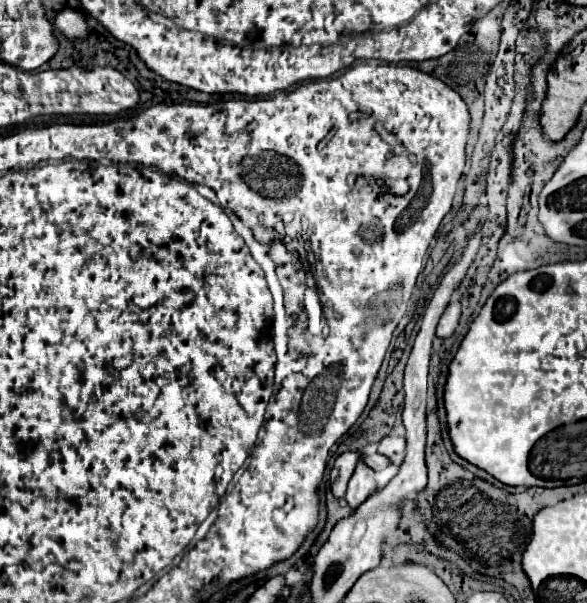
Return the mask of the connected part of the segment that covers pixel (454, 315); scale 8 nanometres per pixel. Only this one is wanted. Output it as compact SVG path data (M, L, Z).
M452 301L440 317L440 323L436 327L436 335L438 337L450 337L458 325L458 319L460 319L460 303Z

